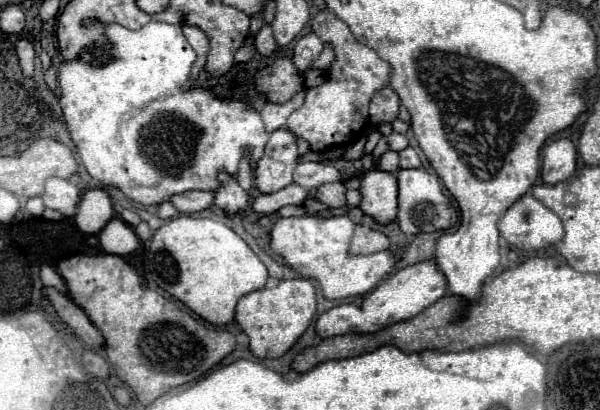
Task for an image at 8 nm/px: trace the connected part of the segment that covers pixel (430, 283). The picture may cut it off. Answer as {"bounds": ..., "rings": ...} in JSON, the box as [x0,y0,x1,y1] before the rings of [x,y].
{"bounds":[316,259,448,339],"rings":[[[432,259],[420,261],[420,263],[408,265],[400,271],[396,271],[394,275],[390,275],[370,295],[366,295],[360,305],[344,303],[344,305],[338,305],[338,307],[322,313],[316,321],[316,331],[324,339],[344,335],[344,333],[376,333],[376,331],[384,329],[386,325],[392,325],[396,321],[404,321],[404,319],[418,315],[422,309],[430,307],[440,297],[444,297],[446,291],[448,291],[446,277],[438,269],[436,261],[432,261]]]}

